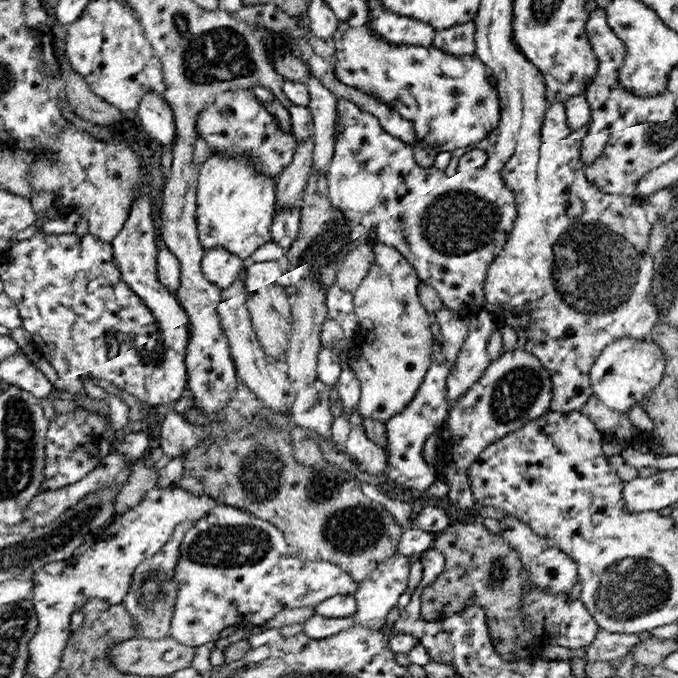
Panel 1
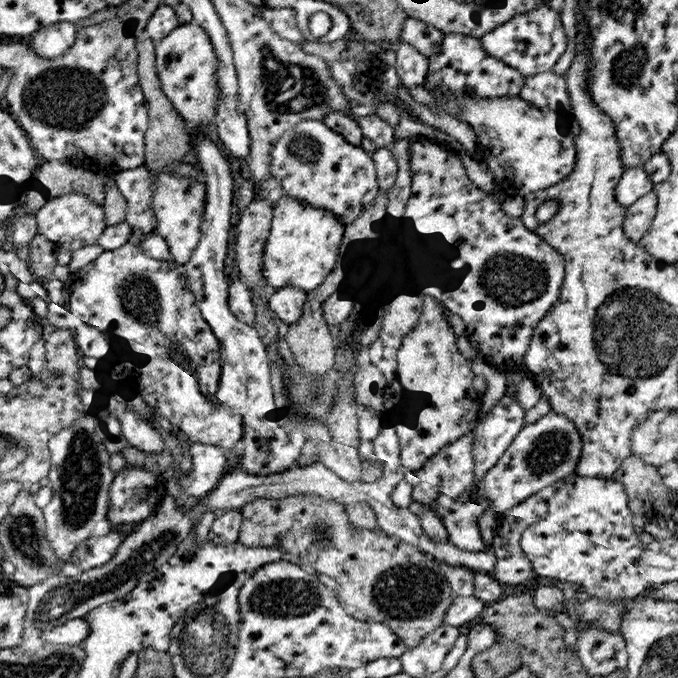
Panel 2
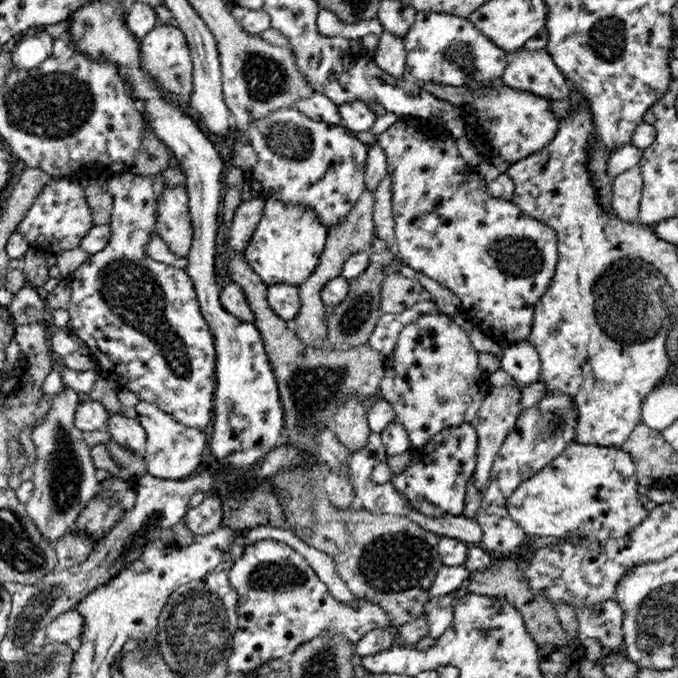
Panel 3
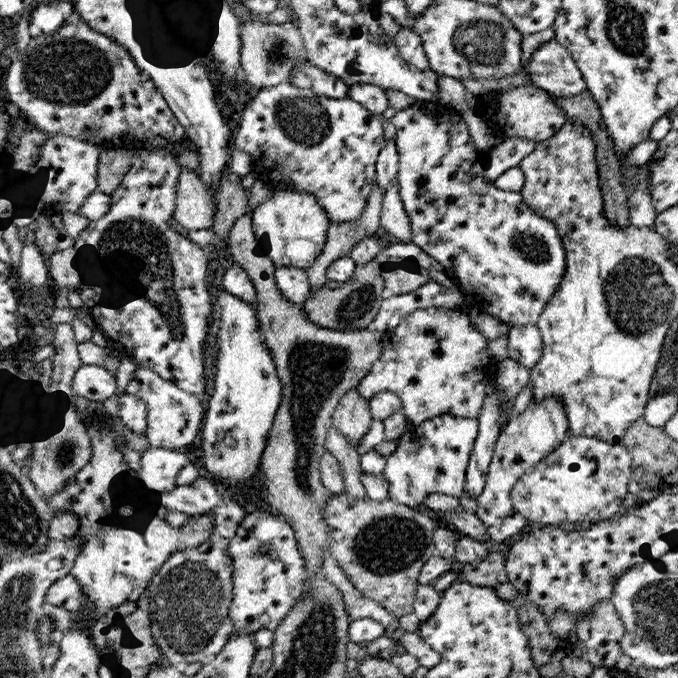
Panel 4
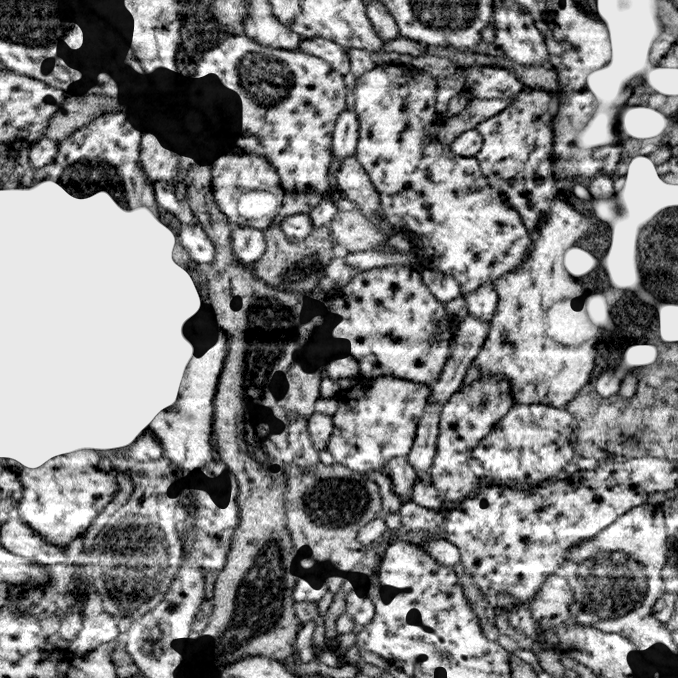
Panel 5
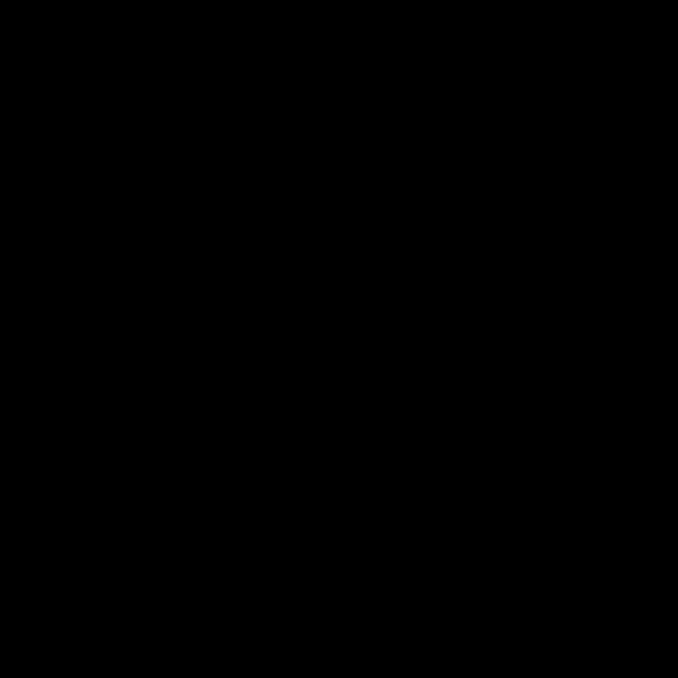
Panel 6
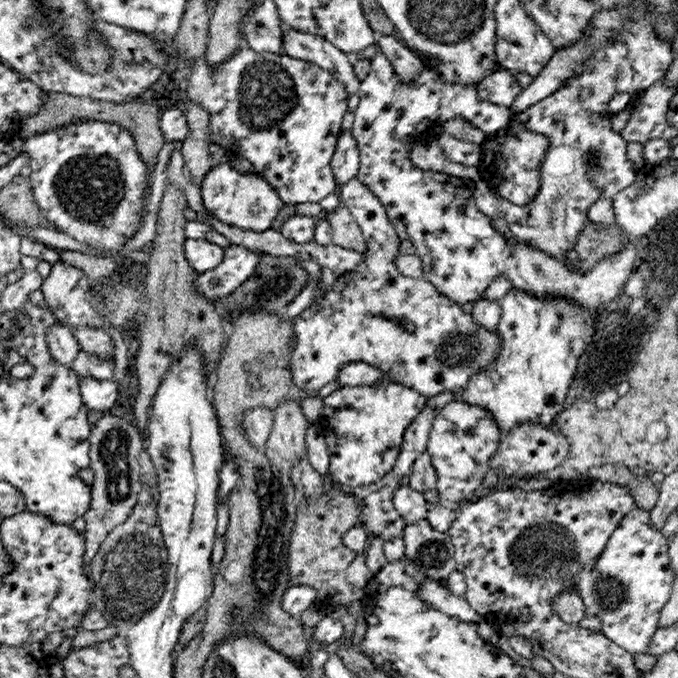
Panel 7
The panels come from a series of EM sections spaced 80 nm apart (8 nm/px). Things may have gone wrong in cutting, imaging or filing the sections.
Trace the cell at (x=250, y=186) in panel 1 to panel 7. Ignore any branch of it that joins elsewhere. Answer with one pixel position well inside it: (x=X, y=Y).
(x=245, y=201)

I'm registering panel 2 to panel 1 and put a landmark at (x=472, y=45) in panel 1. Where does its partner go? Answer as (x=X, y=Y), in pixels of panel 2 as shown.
(x=555, y=92)

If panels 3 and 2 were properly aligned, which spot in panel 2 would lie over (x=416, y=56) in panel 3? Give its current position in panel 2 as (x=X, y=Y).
(x=437, y=75)

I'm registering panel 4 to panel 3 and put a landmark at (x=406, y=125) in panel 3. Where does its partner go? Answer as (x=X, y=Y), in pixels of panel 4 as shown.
(x=419, y=108)

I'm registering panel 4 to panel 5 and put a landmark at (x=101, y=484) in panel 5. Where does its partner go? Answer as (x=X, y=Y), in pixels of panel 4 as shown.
(x=156, y=536)

